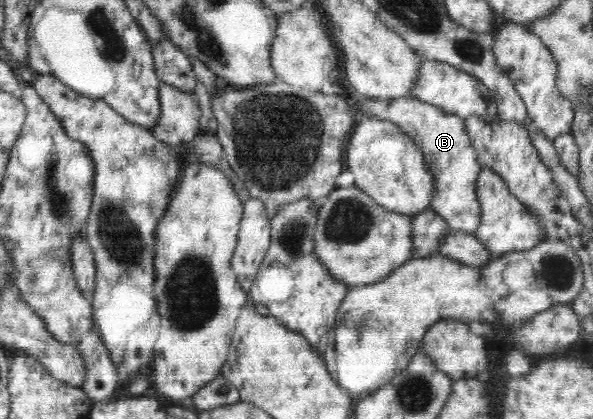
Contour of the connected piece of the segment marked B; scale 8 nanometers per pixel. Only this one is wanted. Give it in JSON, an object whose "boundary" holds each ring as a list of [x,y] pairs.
{"boundary":[[[412,96],[390,100],[363,98],[356,101],[356,103],[358,105],[364,103],[362,107],[356,108],[362,110],[369,118],[390,120],[398,124],[412,138],[414,144],[424,152],[426,166],[434,174],[434,197],[432,197],[428,209],[440,214],[446,220],[448,227],[454,231],[471,233],[476,231],[478,225],[480,225],[480,202],[478,202],[476,195],[476,179],[478,179],[481,167],[478,156],[476,156],[476,150],[472,148],[472,144],[468,143],[470,138],[468,138],[468,132],[466,132],[466,126],[464,126],[465,119],[456,114],[448,114],[444,110],[440,110],[440,108]]]}

